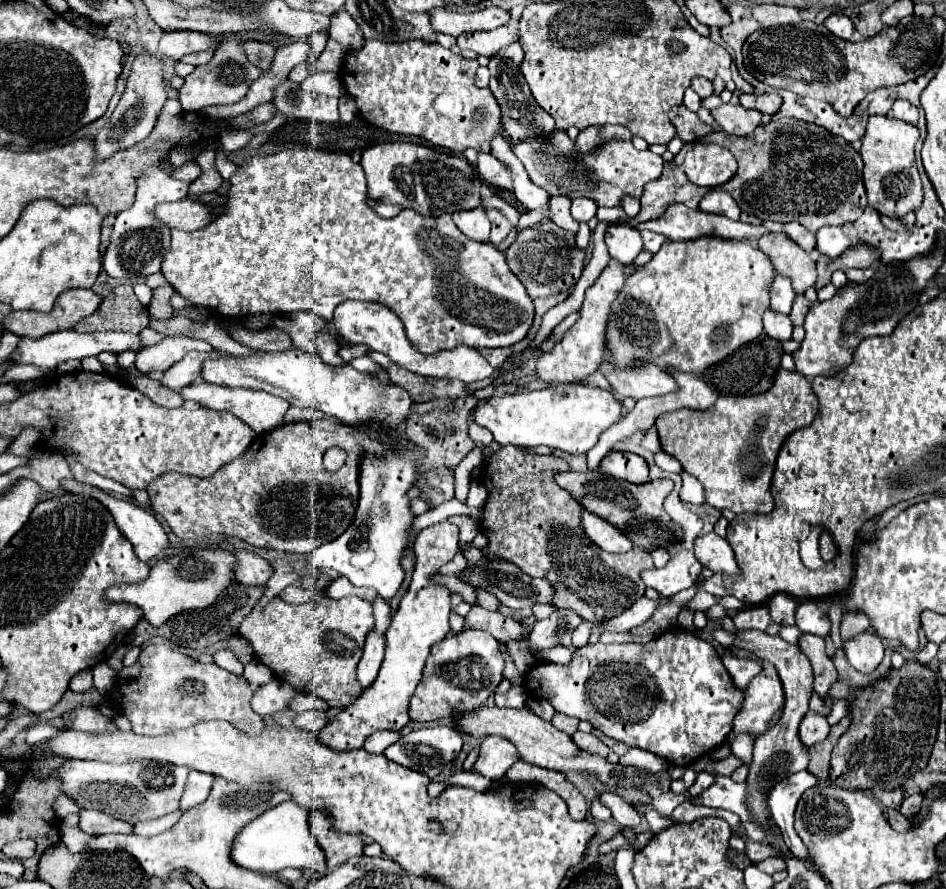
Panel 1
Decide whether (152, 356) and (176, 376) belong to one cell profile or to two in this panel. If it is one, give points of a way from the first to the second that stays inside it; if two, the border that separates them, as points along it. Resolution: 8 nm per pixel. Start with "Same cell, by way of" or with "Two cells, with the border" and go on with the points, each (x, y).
Two cells, with the border (164, 372), (177, 365), (178, 362), (181, 362), (182, 358), (185, 358), (185, 355), (189, 352), (212, 353), (216, 351)

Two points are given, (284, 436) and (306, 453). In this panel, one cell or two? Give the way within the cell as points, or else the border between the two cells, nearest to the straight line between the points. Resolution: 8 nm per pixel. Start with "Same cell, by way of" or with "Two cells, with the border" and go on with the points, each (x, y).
Same cell, by way of (295, 444)

